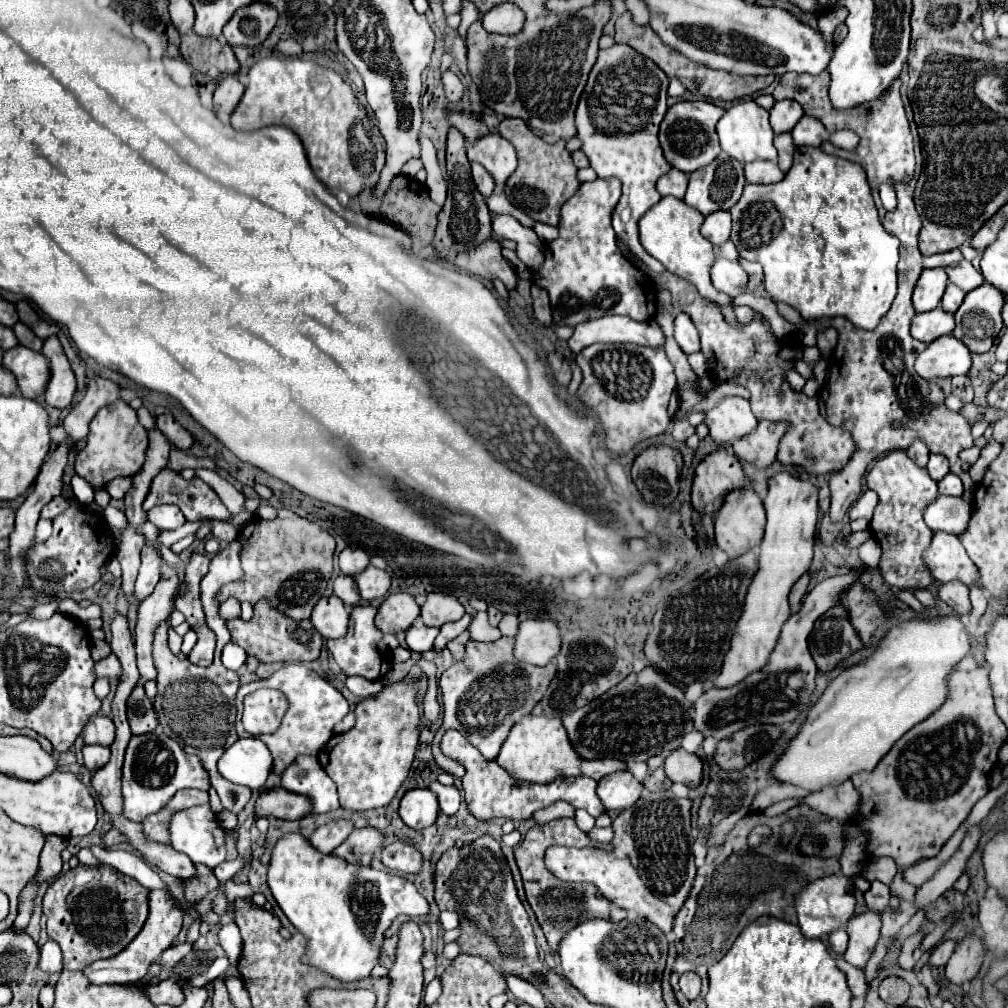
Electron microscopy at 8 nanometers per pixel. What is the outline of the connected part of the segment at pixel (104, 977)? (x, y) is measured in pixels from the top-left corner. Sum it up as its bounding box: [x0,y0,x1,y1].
[83,890,183,984]

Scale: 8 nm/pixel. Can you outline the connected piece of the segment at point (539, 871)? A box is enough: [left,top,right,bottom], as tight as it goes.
[515,818,613,952]

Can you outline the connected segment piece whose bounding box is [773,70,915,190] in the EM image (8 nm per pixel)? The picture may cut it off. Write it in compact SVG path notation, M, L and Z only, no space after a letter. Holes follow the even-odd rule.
M787 72L781 76L779 84L773 90L773 98L775 100L795 100L803 106L807 116L813 116L817 120L821 120L825 124L825 128L829 132L837 132L837 130L853 130L859 136L859 144L855 150L847 152L843 148L833 146L831 142L823 142L821 150L845 160L851 160L859 166L863 166L863 170L867 172L867 180L871 190L879 190L879 186L885 182L889 186L895 186L899 182L909 184L909 180L913 178L915 172L915 156L913 156L913 136L909 132L909 120L905 116L905 108L901 102L901 94L899 94L899 86L901 80L893 80L893 84L877 98L871 100L869 104L859 104L857 108L851 108L849 112L841 112L837 108L833 108L831 100L829 100L829 72L821 72L817 76L811 74L797 74L797 72ZM803 86L805 92L799 92L797 88Z

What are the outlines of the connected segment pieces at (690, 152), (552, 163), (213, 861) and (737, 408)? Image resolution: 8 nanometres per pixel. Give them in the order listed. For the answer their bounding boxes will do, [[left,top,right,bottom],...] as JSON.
[[659,100,725,172],[499,118,579,226],[169,804,227,868],[705,398,757,444]]

